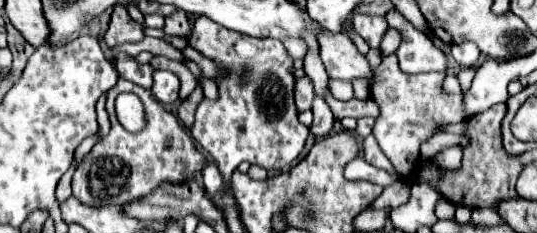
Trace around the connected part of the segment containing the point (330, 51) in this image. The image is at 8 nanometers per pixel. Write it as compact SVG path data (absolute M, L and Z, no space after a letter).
M319 33L319 45L321 45L321 59L331 79L341 81L355 81L363 79L367 85L373 85L375 71L371 69L365 55L357 51L357 47L351 43L351 39L345 33Z

